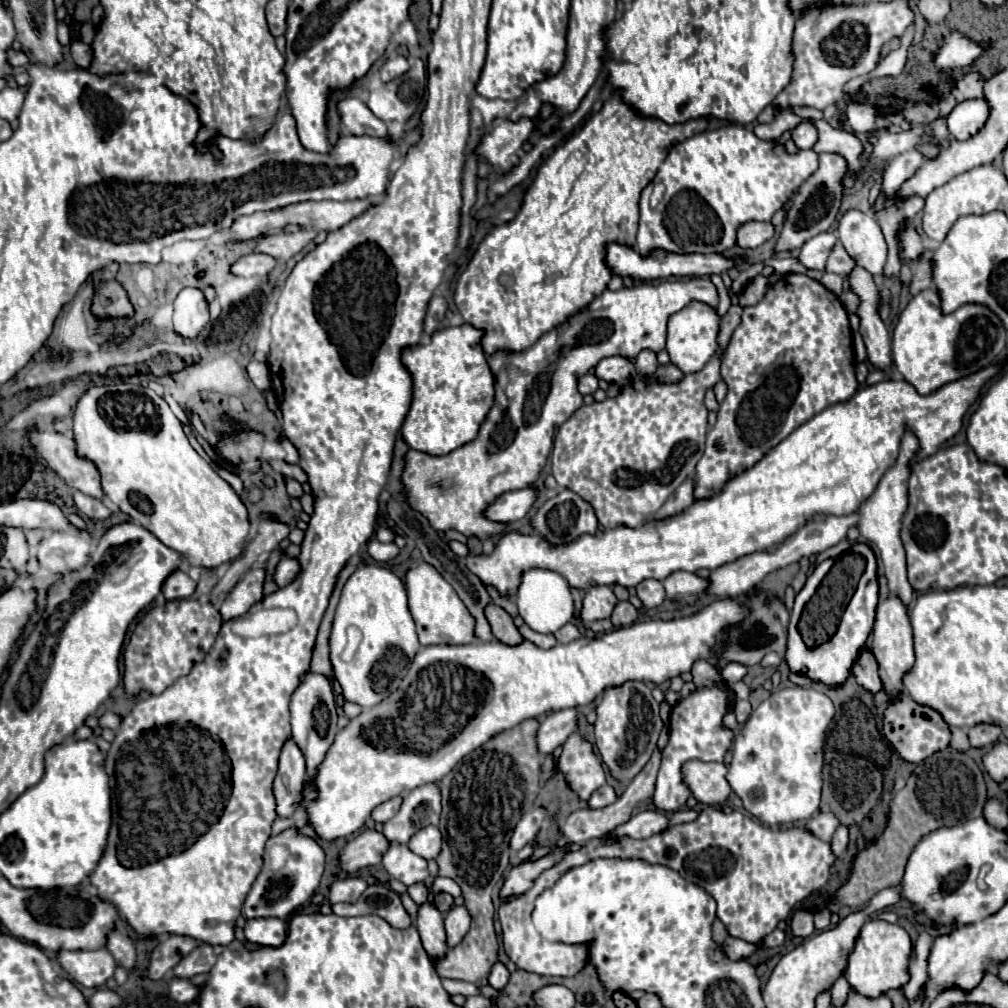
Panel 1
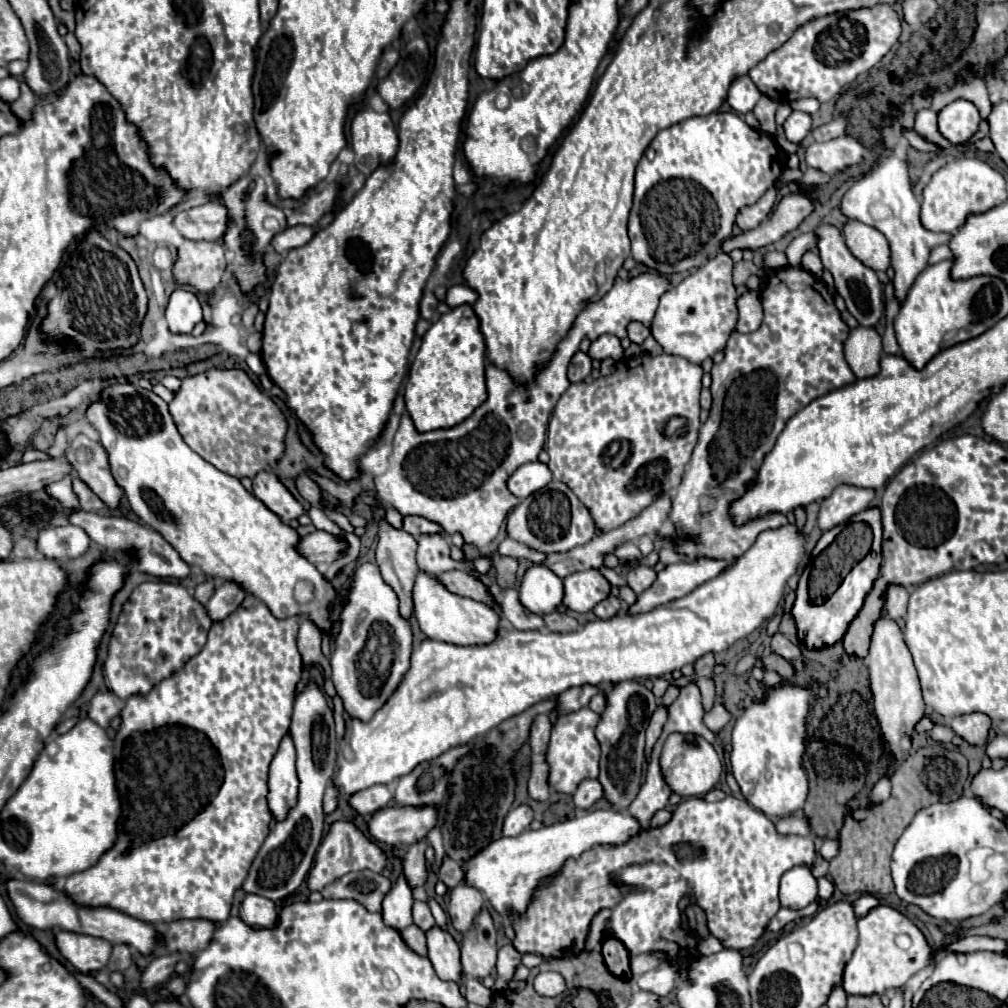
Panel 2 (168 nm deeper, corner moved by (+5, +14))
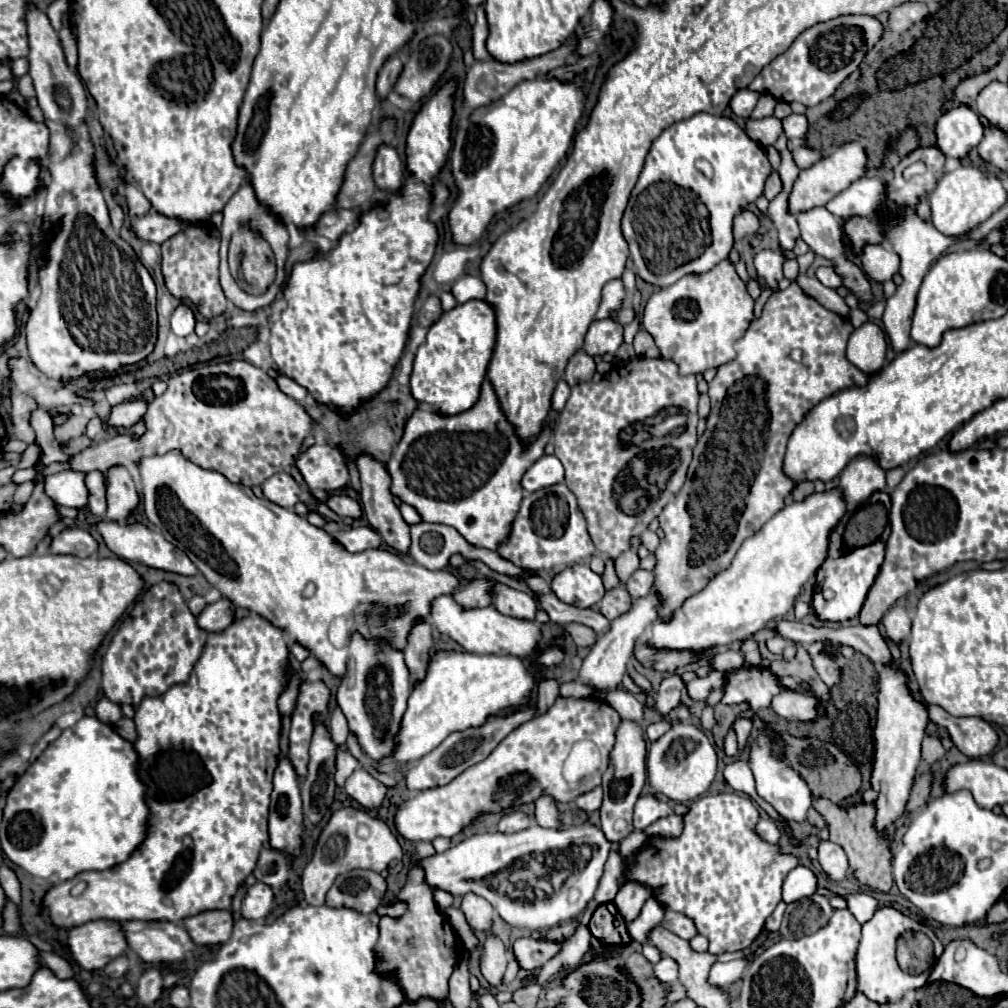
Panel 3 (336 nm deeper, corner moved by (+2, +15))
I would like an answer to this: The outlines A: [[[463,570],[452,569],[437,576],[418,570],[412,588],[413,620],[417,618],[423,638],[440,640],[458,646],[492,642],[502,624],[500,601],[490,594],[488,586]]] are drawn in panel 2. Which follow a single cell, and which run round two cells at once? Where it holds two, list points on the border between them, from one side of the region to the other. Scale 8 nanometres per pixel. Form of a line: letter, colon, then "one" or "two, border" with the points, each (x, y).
A: two, border (437, 576), (451, 591), (482, 601), (498, 611)

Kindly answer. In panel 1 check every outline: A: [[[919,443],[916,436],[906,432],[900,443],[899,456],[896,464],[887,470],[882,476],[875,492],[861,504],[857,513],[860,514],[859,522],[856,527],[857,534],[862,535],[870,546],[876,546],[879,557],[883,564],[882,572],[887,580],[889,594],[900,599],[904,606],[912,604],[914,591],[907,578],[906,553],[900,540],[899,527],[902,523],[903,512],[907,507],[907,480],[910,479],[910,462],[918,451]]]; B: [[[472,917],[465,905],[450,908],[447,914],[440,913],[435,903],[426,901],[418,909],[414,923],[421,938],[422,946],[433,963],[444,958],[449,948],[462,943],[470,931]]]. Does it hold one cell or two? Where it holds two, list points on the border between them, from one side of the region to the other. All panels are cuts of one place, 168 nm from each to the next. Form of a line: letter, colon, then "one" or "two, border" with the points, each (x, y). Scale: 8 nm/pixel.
A: one
B: two, border (444, 914), (443, 925), (446, 943), (449, 947)

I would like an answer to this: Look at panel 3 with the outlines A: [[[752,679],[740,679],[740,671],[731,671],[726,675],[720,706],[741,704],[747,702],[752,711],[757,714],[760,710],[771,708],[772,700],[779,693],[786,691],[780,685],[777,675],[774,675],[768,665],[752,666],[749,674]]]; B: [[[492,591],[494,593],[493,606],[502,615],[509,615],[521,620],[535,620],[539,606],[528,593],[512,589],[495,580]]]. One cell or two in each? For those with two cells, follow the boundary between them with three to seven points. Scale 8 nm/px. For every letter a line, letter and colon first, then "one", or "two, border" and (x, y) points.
A: one
B: one

